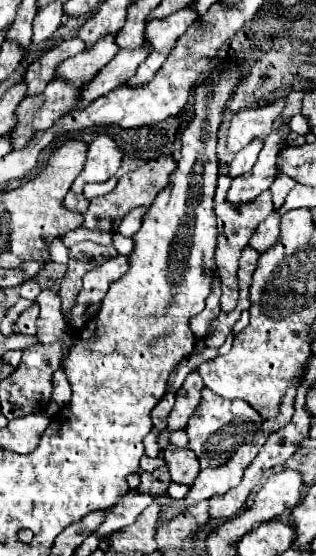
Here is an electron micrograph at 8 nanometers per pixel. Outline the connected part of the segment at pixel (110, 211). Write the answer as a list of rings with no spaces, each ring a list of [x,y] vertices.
[[[161,156],[157,160],[149,160],[145,166],[137,168],[135,172],[129,172],[119,178],[113,192],[101,198],[93,198],[89,204],[89,210],[83,214],[83,228],[87,230],[99,230],[99,232],[117,232],[121,220],[137,206],[151,206],[153,198],[169,184],[169,174],[175,170],[175,160],[171,156]]]

